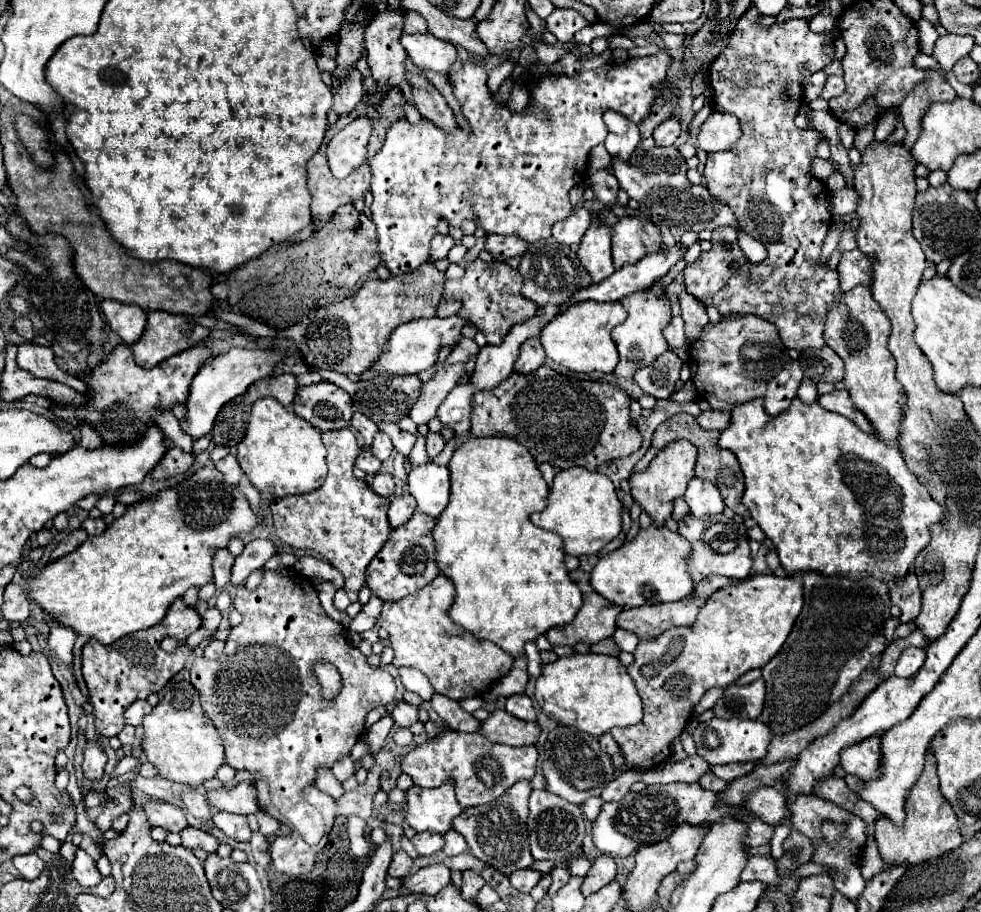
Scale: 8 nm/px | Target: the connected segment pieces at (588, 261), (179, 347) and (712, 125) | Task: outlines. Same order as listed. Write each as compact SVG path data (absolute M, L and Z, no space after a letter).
M608 208L592 212L592 226L586 230L580 242L578 258L582 266L590 272L594 284L608 278L614 272L610 258L610 236L616 222L618 216Z
M148 312L148 322L146 322L146 330L142 334L142 338L132 346L134 350L134 360L140 368L154 368L156 364L160 364L162 360L166 360L168 356L174 356L190 346L196 346L200 342L206 340L206 336L210 334L208 328L196 324L196 320L190 316L176 316L176 314L168 314L168 312Z
M712 112L700 126L698 148L704 150L706 154L730 150L738 142L740 134L742 134L740 122L732 114Z

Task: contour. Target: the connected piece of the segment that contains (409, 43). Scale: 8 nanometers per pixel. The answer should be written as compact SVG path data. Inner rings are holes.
M402 34L400 42L420 70L432 70L446 76L456 64L456 48L440 42L432 34Z

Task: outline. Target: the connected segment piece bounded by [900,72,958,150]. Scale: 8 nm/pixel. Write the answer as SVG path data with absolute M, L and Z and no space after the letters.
M932 72L932 78L926 78L924 82L920 82L920 86L916 86L912 94L908 94L908 98L904 100L904 106L900 106L900 116L906 128L906 138L902 146L910 150L918 140L922 132L922 118L930 104L952 102L956 98L958 94L954 92L954 88L938 72Z

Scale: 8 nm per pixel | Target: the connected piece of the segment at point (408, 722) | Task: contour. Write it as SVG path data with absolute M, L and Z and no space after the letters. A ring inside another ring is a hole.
M404 702L396 704L390 714L392 714L396 726L400 726L400 728L410 728L412 724L418 722L418 708L410 706L410 704L404 704Z

